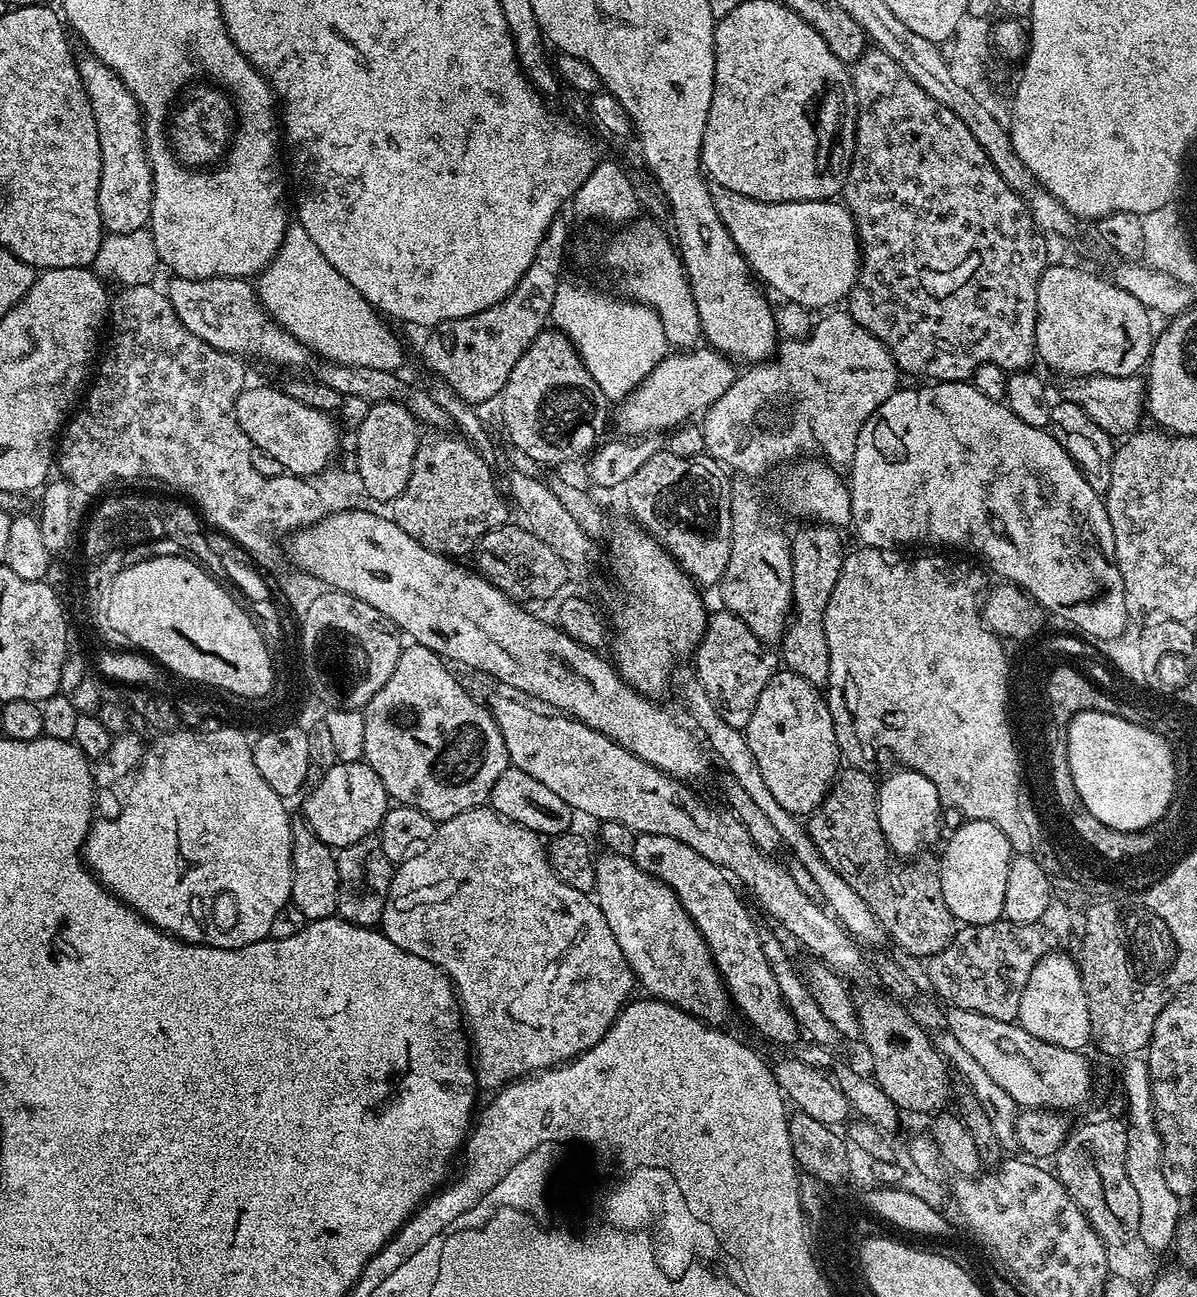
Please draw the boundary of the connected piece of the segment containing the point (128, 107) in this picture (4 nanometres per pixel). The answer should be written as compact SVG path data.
M88 54L85 60L79 61L80 77L84 83L86 94L90 98L90 106L94 110L94 122L98 126L98 146L100 147L100 157L102 158L102 170L100 171L100 189L98 190L98 210L100 211L100 220L104 223L105 229L114 235L130 234L132 231L147 229L152 218L152 167L148 164L148 152L144 148L144 117L140 111L140 104L130 94L130 90L122 82L122 78L118 78L118 74L114 74L112 68L108 68L98 57Z

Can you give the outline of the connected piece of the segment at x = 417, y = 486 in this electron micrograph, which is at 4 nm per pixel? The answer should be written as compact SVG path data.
M424 434L419 437L419 444L416 453L413 456L413 468L410 470L409 481L406 482L405 489L398 494L396 500L390 504L390 519L393 520L399 528L406 530L406 534L410 534L410 538L414 538L414 542L418 542L422 546L426 546L431 552L436 552L439 556L446 556L449 558L464 558L464 556L473 551L476 545L479 544L481 538L486 535L490 530L500 528L503 524L509 523L510 516L508 516L508 508L510 512L510 504L507 499L496 489L496 480L492 477L493 469L483 461L477 454L475 448L468 442L468 440L461 438L459 435L448 436L452 434Z

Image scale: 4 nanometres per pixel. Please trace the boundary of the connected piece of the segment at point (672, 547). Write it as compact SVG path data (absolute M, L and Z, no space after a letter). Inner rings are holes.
M659 450L630 475L622 492L633 521L654 537L697 585L719 585L726 562L730 562L732 537L732 489L729 473L721 465L707 454L678 458L678 454Z

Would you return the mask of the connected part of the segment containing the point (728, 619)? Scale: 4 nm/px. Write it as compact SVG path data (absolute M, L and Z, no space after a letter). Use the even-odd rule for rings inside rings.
M727 610L719 611L713 611L708 617L708 625L694 653L694 671L718 714L722 714L730 726L744 730L750 722L750 714L754 714L754 706L758 706L762 690L778 671L778 656L756 637L742 618Z

